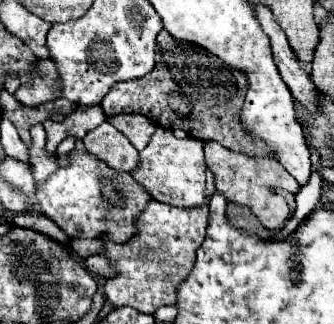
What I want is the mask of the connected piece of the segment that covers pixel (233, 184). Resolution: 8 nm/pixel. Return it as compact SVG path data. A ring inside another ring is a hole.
M211 142L211 146L205 146L205 162L207 168L213 172L215 190L221 192L227 202L235 202L251 208L251 212L261 220L261 224L267 230L283 228L285 220L289 218L289 208L285 198L273 194L271 188L285 188L289 192L299 192L299 184L275 158L235 154L223 148L221 144Z

